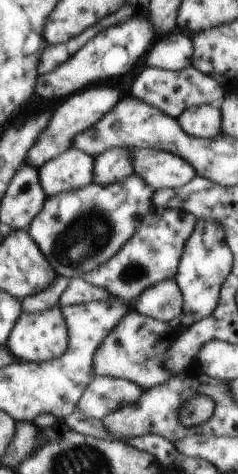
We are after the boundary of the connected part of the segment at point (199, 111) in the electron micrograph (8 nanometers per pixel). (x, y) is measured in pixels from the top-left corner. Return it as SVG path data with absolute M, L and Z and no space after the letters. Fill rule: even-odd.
M201 105L182 112L177 122L189 136L208 139L221 134L222 114L219 105Z

